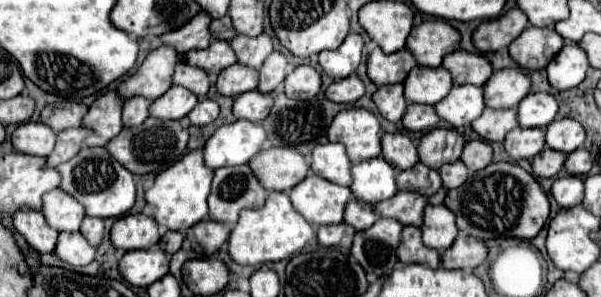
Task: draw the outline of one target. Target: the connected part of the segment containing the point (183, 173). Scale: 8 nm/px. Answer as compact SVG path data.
M192 150L182 160L162 170L154 184L146 190L146 202L154 206L154 220L168 230L186 230L208 216L208 192L212 184L212 170L202 162L202 150Z

